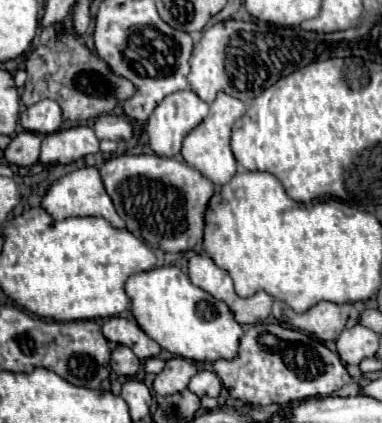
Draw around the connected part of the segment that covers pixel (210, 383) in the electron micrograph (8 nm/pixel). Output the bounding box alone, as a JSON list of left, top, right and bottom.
[188,371,222,397]

